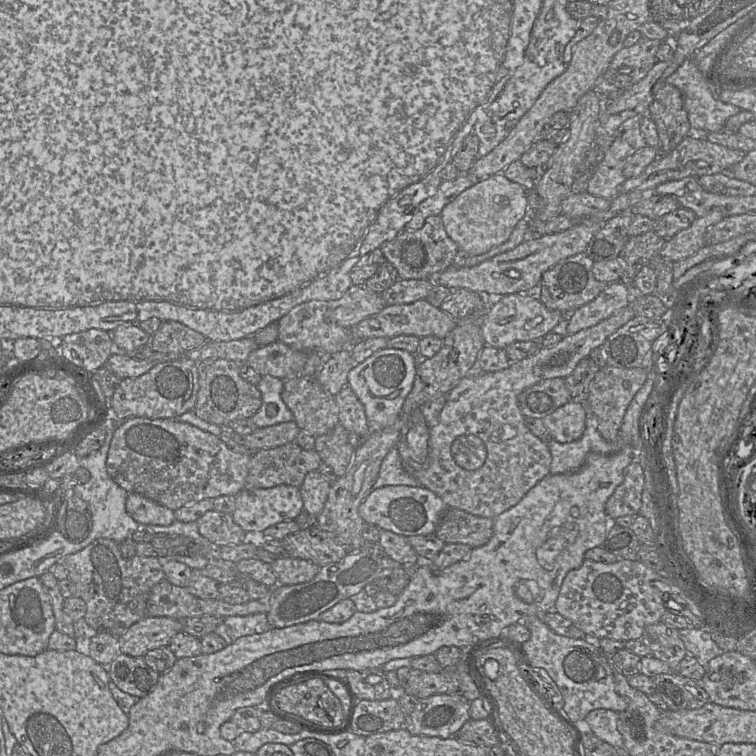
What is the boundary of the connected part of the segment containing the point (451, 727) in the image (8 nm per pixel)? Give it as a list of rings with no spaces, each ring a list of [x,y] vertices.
[[[435,694],[418,700],[405,728],[413,735],[449,738],[470,720],[471,702],[461,694]]]

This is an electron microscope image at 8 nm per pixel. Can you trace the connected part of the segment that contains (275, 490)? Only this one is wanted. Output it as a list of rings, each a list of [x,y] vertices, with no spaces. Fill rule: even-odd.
[[[282,484],[271,488],[243,489],[235,497],[232,517],[245,532],[262,532],[279,522],[294,520],[302,510],[300,488]]]

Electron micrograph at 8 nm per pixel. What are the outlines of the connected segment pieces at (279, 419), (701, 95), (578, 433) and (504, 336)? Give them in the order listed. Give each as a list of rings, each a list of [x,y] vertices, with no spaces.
[[[270,375],[261,377],[257,388],[261,393],[262,405],[251,418],[258,428],[294,420],[293,413],[282,400],[283,387],[284,380],[280,378]]]
[[[694,57],[685,60],[679,68],[667,78],[666,82],[672,84],[681,91],[692,132],[697,134],[704,135],[709,132],[722,131],[727,119],[738,114],[742,110],[737,106],[726,104],[718,99],[714,89],[707,81],[706,76],[695,64]]]
[[[571,399],[543,418],[543,423],[557,442],[576,441],[582,437],[586,428],[585,406],[581,402]]]
[[[524,293],[506,294],[494,299],[486,298],[486,305],[481,310],[481,331],[485,344],[501,349],[514,342],[538,340],[552,332],[563,317],[568,316],[560,311],[548,309],[540,299]]]

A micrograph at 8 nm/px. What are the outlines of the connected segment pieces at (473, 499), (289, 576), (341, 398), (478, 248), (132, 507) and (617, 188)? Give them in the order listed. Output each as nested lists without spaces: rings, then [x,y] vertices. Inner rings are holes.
[[[627,305],[598,324],[563,337],[554,346],[542,347],[532,356],[511,362],[504,370],[483,372],[475,368],[446,395],[438,423],[430,426],[429,456],[424,466],[419,470],[407,471],[421,483],[421,486],[439,496],[447,507],[495,519],[515,506],[533,486],[550,474],[552,459],[548,445],[527,428],[525,417],[518,405],[518,395],[545,379],[565,378],[571,375],[582,359],[588,357],[593,349],[601,347],[610,335],[634,317],[632,306]]]
[[[289,555],[280,556],[271,564],[278,579],[278,585],[293,585],[308,582],[319,571],[319,566],[311,561]]]
[[[347,384],[335,396],[338,406],[339,423],[349,432],[356,433],[362,439],[370,434],[369,421],[365,414],[365,408],[352,388]]]
[[[497,173],[479,180],[460,193],[442,209],[440,216],[458,250],[480,255],[509,239],[517,223],[525,216],[527,205],[527,190],[503,173]]]
[[[137,493],[128,494],[126,511],[141,527],[169,526],[175,521],[175,511]]]
[[[636,115],[623,122],[620,134],[607,148],[587,181],[588,193],[612,199],[622,192],[626,181],[623,168],[628,158],[647,145],[640,128],[642,116]]]

